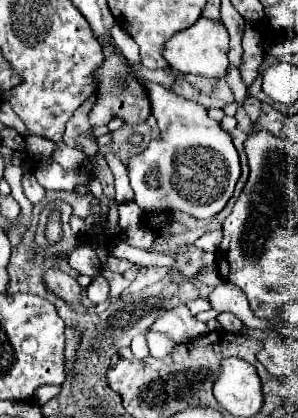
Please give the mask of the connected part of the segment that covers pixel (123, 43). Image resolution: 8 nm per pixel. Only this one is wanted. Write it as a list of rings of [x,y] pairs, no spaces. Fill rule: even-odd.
[[[118,24],[114,26],[114,30],[112,30],[112,38],[114,38],[114,42],[116,42],[116,46],[122,50],[122,54],[130,60],[130,64],[134,64],[134,66],[138,66],[140,64],[140,54],[138,54],[138,44],[130,38],[130,34],[128,32],[124,32]]]

